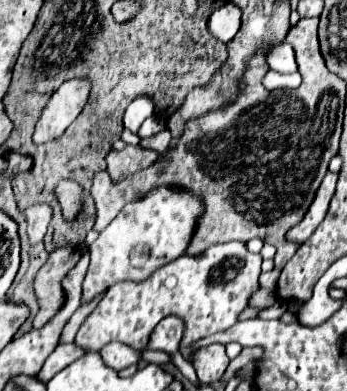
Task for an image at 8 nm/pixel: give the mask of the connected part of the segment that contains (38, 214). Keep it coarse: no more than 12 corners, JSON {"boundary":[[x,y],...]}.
{"boundary":[[47,205],[25,209],[29,243],[43,241],[51,221]]}

